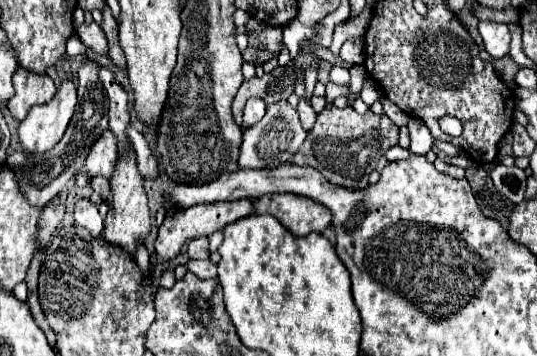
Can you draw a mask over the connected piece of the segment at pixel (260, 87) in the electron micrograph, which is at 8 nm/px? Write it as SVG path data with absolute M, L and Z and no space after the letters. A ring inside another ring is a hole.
M300 51L298 61L296 61L298 67L292 67L290 63L284 71L274 71L274 73L264 75L262 79L254 77L254 79L244 81L232 101L232 115L234 115L234 121L238 121L238 127L244 127L242 109L250 97L260 97L266 103L278 103L278 101L288 99L294 93L296 77L300 77L302 73L302 63L320 63L320 59L308 51Z

